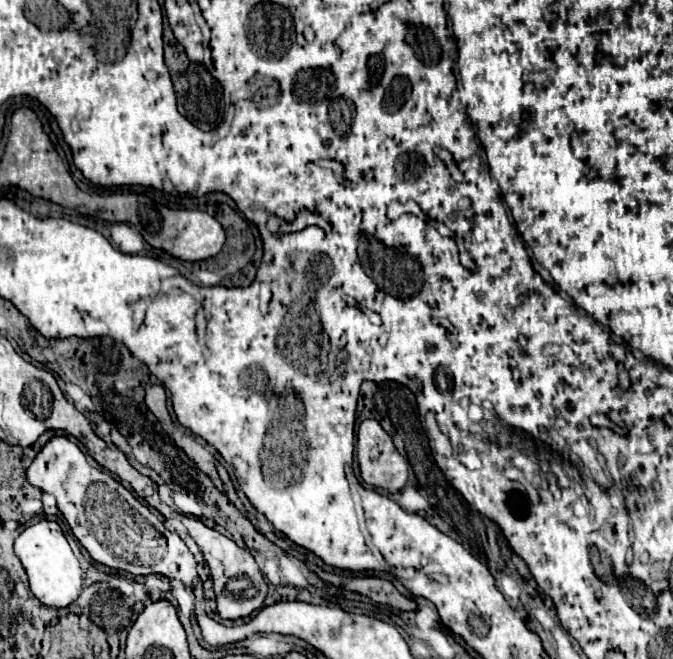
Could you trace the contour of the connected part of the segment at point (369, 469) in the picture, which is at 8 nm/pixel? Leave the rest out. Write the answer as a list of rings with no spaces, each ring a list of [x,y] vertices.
[[[363,420],[357,430],[357,460],[361,468],[361,476],[367,484],[385,488],[391,494],[399,492],[407,482],[410,465],[405,456],[397,452],[397,448],[391,442],[391,436],[381,428],[377,420]]]

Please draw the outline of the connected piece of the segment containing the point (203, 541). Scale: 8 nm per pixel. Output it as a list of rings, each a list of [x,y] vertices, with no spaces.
[[[179,516],[181,522],[187,526],[191,538],[197,542],[199,550],[203,552],[211,576],[213,576],[213,588],[215,588],[215,596],[217,596],[217,612],[221,618],[245,618],[249,614],[253,614],[255,610],[259,610],[263,606],[263,600],[267,596],[267,582],[255,562],[255,558],[251,556],[249,550],[239,548],[231,538],[219,534],[217,530],[207,528],[199,518],[189,518],[189,516]]]

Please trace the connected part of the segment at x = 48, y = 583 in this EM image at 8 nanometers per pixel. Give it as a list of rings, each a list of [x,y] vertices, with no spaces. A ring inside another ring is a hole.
[[[39,520],[37,524],[25,528],[17,538],[15,538],[15,554],[21,560],[27,576],[29,576],[29,584],[31,584],[31,592],[45,604],[45,606],[53,606],[53,608],[65,608],[71,602],[77,600],[79,590],[82,590],[83,572],[79,566],[79,560],[75,558],[67,538],[63,536],[61,528],[57,522],[49,522],[49,520]]]

